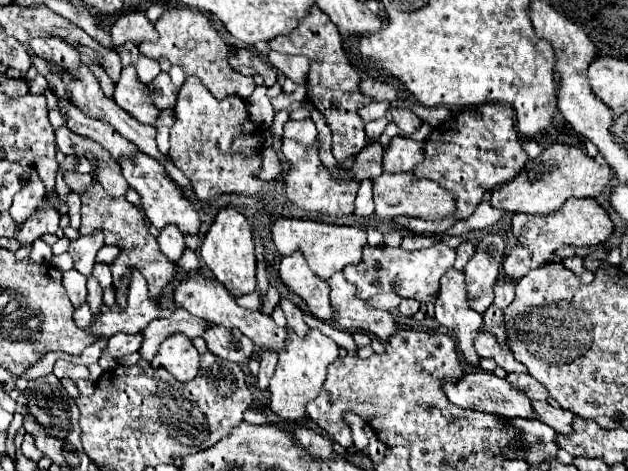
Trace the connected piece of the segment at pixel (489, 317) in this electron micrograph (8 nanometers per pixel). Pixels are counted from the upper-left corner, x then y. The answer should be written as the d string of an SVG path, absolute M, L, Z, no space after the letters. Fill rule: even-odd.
M490 305L490 309L484 313L484 325L490 329L498 339L506 341L506 317L504 311L496 305Z

